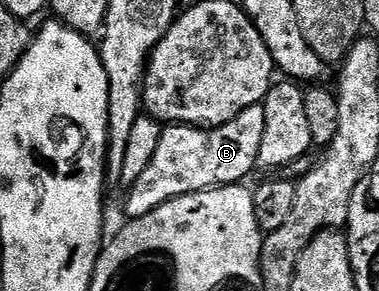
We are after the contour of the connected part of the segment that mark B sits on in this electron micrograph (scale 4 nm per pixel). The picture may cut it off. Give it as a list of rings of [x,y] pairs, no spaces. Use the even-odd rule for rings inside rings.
[[[262,104],[249,107],[224,125],[218,125],[216,129],[201,129],[194,125],[168,124],[161,135],[161,144],[153,155],[153,163],[145,167],[141,179],[133,183],[127,192],[127,217],[134,219],[144,217],[152,213],[157,207],[161,207],[166,201],[175,197],[184,197],[190,193],[200,193],[202,189],[218,189],[224,185],[240,184],[251,172],[256,172],[261,151],[261,139],[265,135],[265,111]]]

